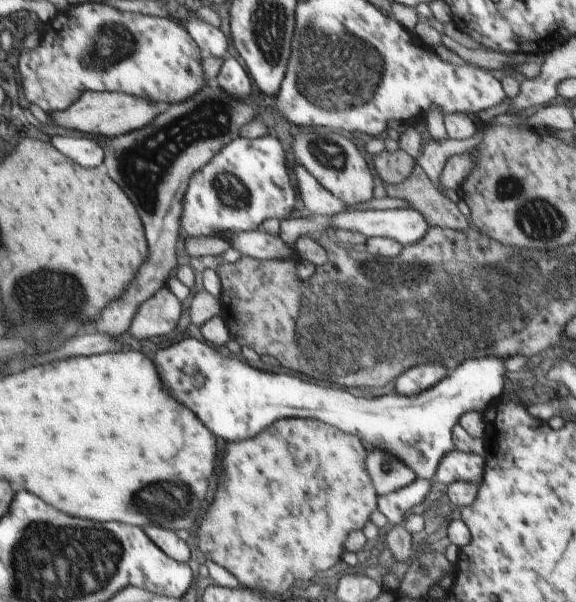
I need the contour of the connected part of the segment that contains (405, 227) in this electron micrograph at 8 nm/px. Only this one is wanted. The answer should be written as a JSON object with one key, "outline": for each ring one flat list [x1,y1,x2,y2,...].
{"outline":[[411,208,338,212,330,219,333,223,331,231,347,229,367,238,387,237,399,241,403,246,421,241,429,231,425,217]]}

